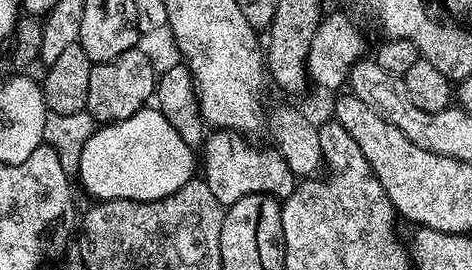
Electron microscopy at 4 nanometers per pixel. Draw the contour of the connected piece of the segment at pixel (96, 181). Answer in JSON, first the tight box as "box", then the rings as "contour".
{"box":[76,106,195,202],"contour":[[[146,106],[140,108],[135,114],[131,114],[131,118],[123,118],[123,122],[103,124],[94,129],[91,136],[87,138],[86,145],[83,146],[76,179],[85,187],[86,194],[94,196],[92,199],[97,202],[103,200],[158,200],[159,198],[167,198],[171,194],[175,194],[175,190],[179,190],[188,180],[194,179],[193,156],[195,156],[194,149],[189,148],[187,142],[183,142],[183,138],[179,138],[179,134],[175,134],[175,126],[171,126],[171,122],[167,122],[165,115],[158,112],[156,107]]]}

